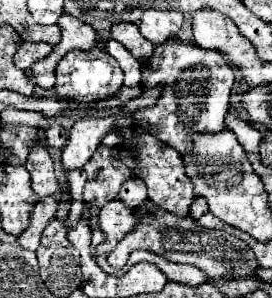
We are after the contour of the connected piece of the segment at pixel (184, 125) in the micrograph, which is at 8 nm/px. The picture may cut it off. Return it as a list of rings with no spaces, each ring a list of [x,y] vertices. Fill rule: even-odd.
[[[171,37],[167,43],[155,45],[151,59],[143,61],[141,71],[143,87],[163,87],[163,95],[159,95],[159,103],[133,115],[135,125],[143,127],[179,153],[191,151],[191,135],[219,133],[225,129],[233,69],[223,53],[201,49],[195,43],[179,43]]]

